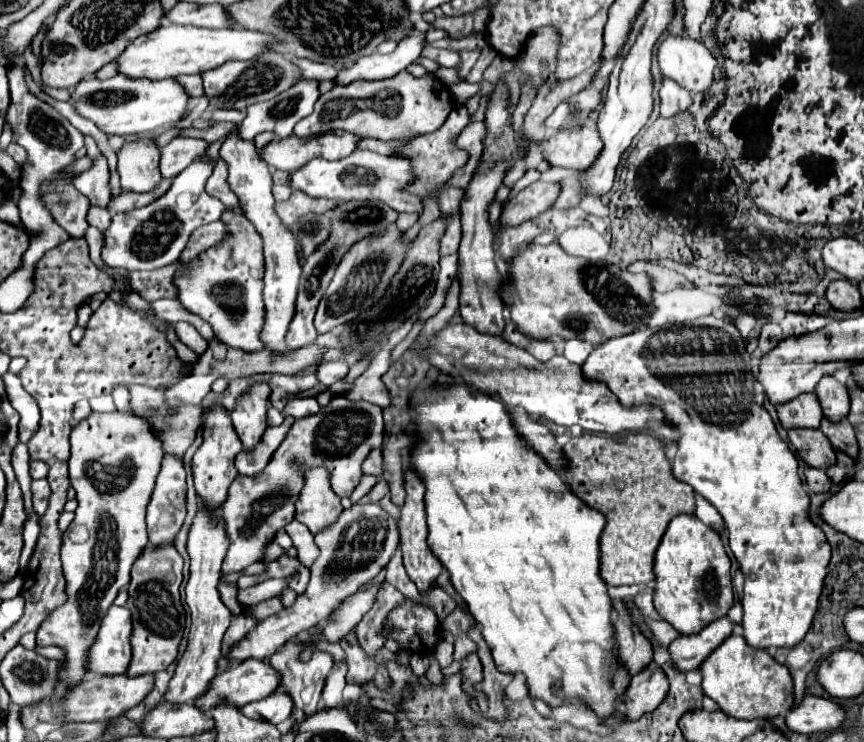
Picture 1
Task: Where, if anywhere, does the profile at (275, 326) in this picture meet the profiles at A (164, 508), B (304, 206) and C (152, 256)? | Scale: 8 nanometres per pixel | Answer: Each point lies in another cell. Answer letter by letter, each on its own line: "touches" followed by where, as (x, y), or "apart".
A: apart
B: touches (279, 217)
C: touches (220, 145)

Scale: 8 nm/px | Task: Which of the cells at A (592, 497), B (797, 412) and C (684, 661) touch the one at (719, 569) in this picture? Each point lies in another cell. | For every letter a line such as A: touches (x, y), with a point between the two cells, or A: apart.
A: touches (661, 539)
B: apart
C: touches (703, 627)

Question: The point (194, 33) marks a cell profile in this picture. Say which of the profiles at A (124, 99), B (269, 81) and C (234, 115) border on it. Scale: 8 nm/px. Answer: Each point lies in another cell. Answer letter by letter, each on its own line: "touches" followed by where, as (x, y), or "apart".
A: touches (146, 78)
B: touches (234, 60)
C: apart

